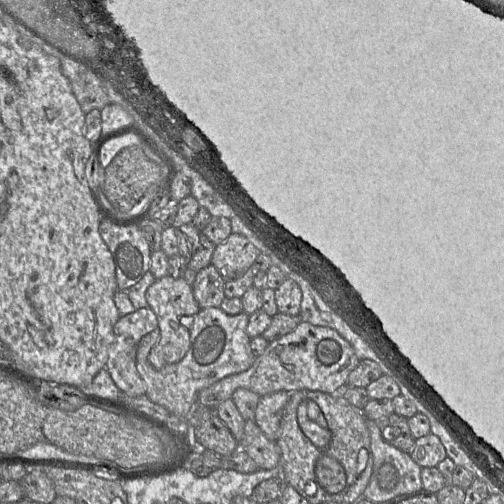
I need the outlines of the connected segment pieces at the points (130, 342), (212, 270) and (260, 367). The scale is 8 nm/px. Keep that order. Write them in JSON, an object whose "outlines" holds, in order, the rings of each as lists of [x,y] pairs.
{"outlines":[[[[150,307],[140,308],[134,312],[121,316],[113,327],[114,342],[109,351],[106,370],[109,372],[119,390],[130,396],[146,393],[146,385],[140,377],[136,367],[136,352],[140,340],[158,327],[158,320]]],[[[213,264],[196,273],[193,294],[201,309],[220,307],[225,298],[226,281]]],[[[302,321],[292,332],[269,342],[264,353],[255,357],[249,369],[229,375],[202,389],[198,394],[198,402],[215,409],[230,399],[238,388],[251,390],[260,397],[278,391],[298,390],[340,394],[359,361],[352,346],[336,330]]]]}

